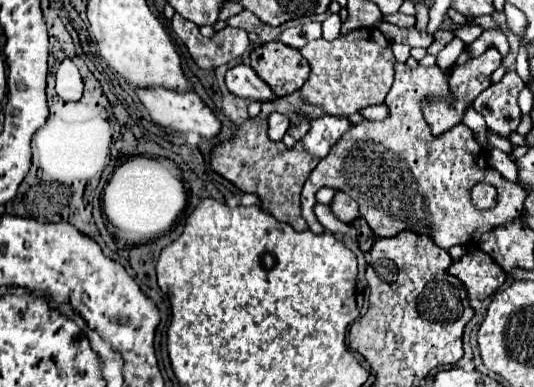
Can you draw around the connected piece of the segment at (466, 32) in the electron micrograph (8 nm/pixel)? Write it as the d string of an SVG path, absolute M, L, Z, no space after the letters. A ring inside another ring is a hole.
M466 25L466 27L460 27L454 35L460 37L466 45L470 45L474 39L478 39L482 35L482 29L476 29L476 25Z

